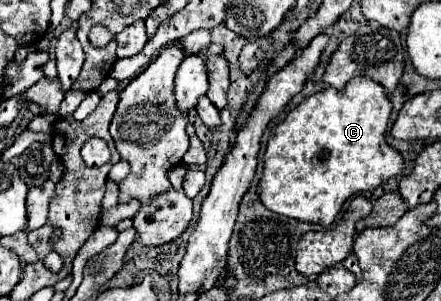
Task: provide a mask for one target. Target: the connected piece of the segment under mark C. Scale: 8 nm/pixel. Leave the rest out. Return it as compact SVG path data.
M352 78L344 90L324 88L312 96L306 96L286 118L272 128L272 134L264 152L264 174L258 184L260 202L282 216L330 226L342 204L358 192L374 190L382 180L388 180L402 172L404 162L400 152L386 144L386 130L392 112L392 104L382 86L370 82L370 78Z

